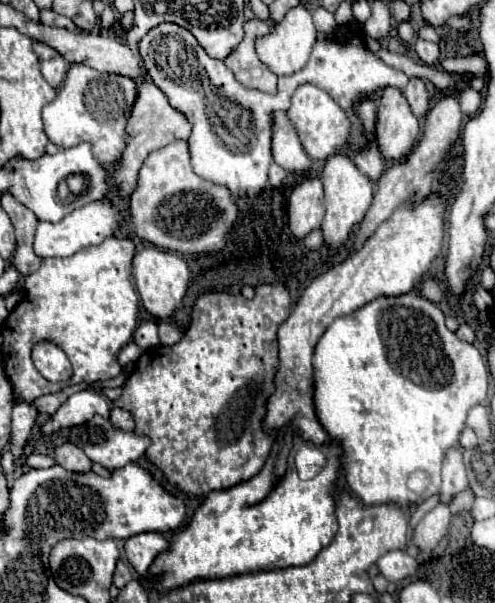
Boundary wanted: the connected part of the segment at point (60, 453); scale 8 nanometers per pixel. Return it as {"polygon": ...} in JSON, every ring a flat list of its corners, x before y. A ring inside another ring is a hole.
{"polygon":[[62,443,60,447,54,449,54,461,58,465,62,465,68,471,90,471,92,461,84,455,84,451,80,447,76,447,74,443]]}

